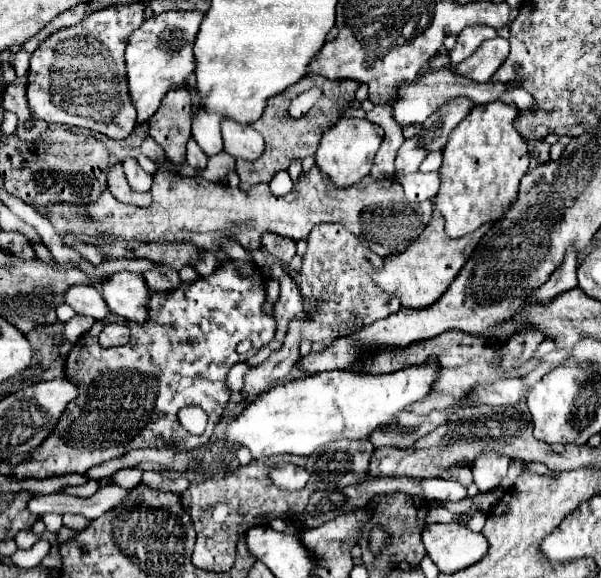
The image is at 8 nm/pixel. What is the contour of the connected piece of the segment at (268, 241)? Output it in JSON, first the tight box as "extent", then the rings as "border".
{"extent":[261,233,295,263],"border":[[[267,233],[267,235],[261,237],[261,245],[265,247],[267,253],[271,253],[281,263],[289,263],[295,255],[295,241],[287,239],[287,237],[281,237],[281,235]]]}

